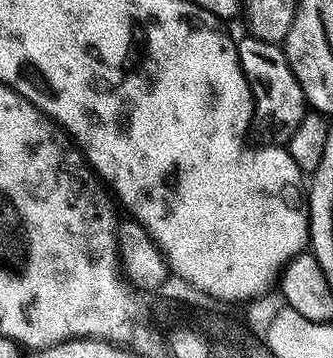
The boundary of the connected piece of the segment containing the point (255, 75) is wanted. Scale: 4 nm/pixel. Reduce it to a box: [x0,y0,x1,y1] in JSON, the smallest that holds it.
[237,38,307,146]

